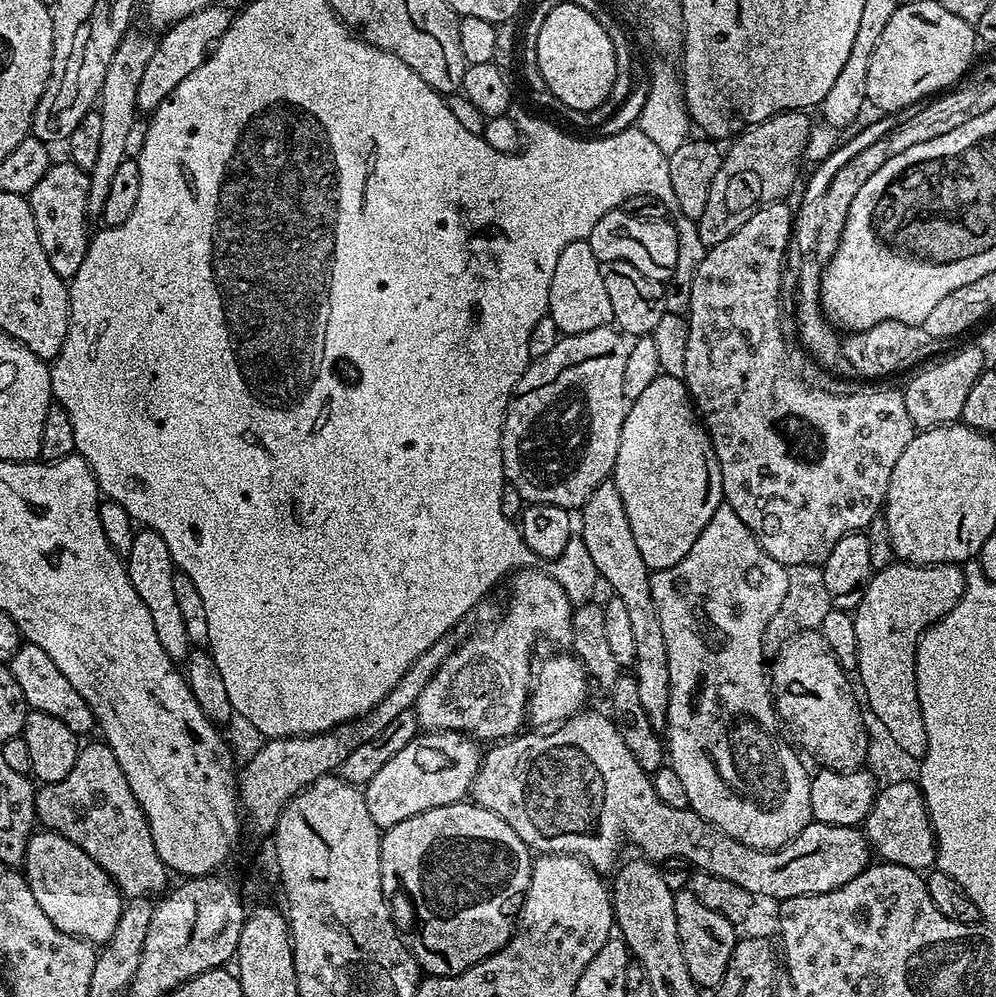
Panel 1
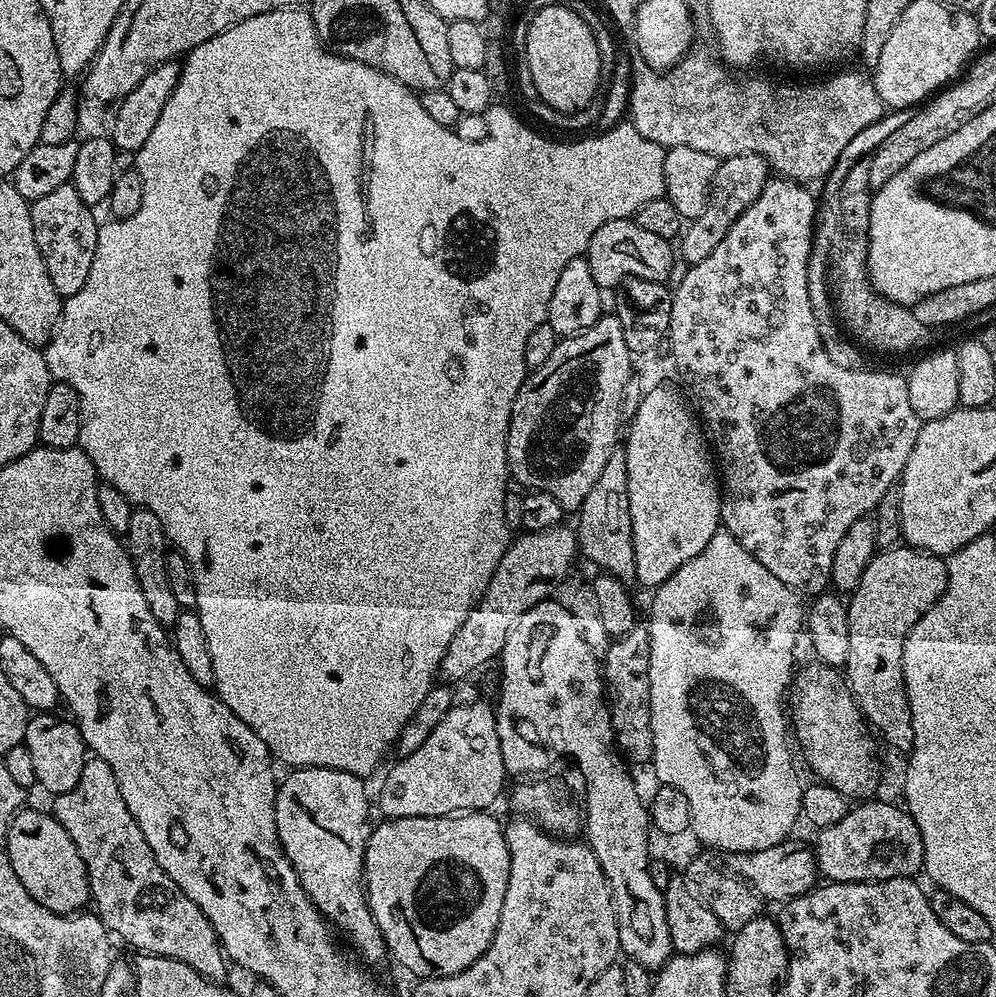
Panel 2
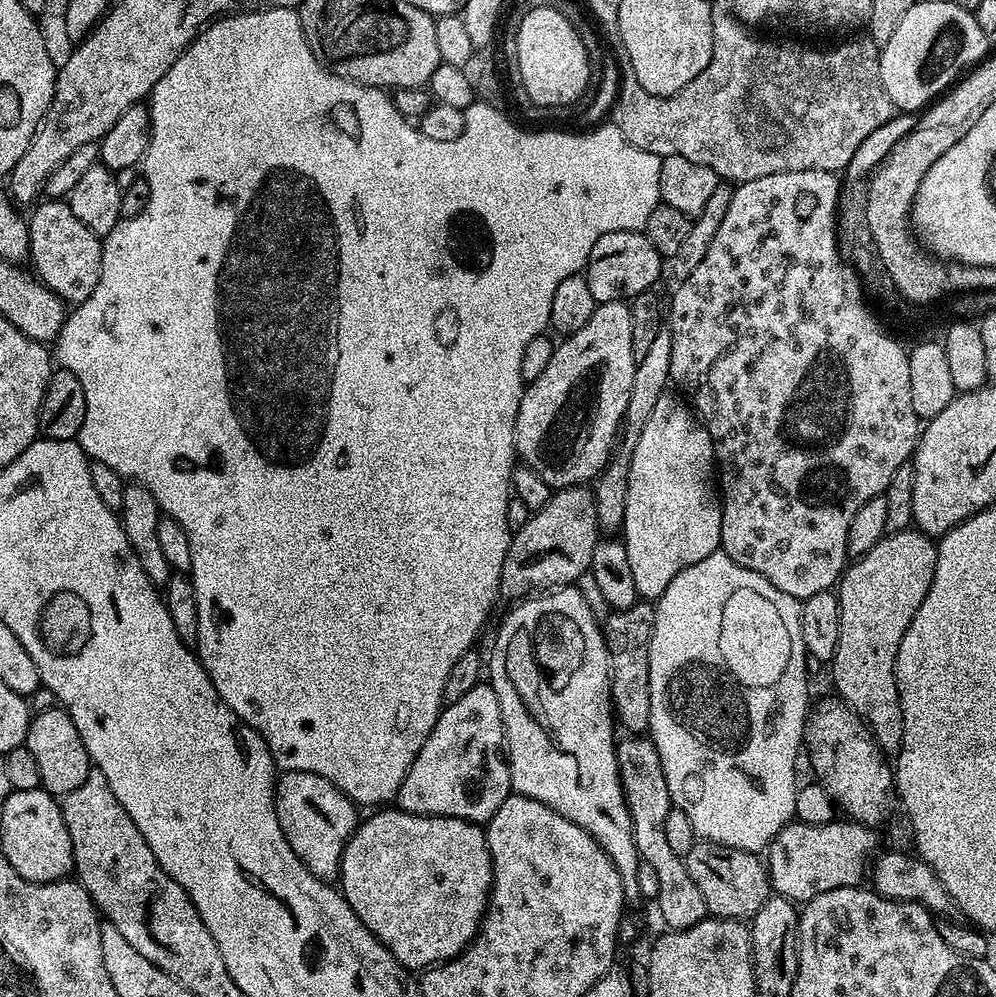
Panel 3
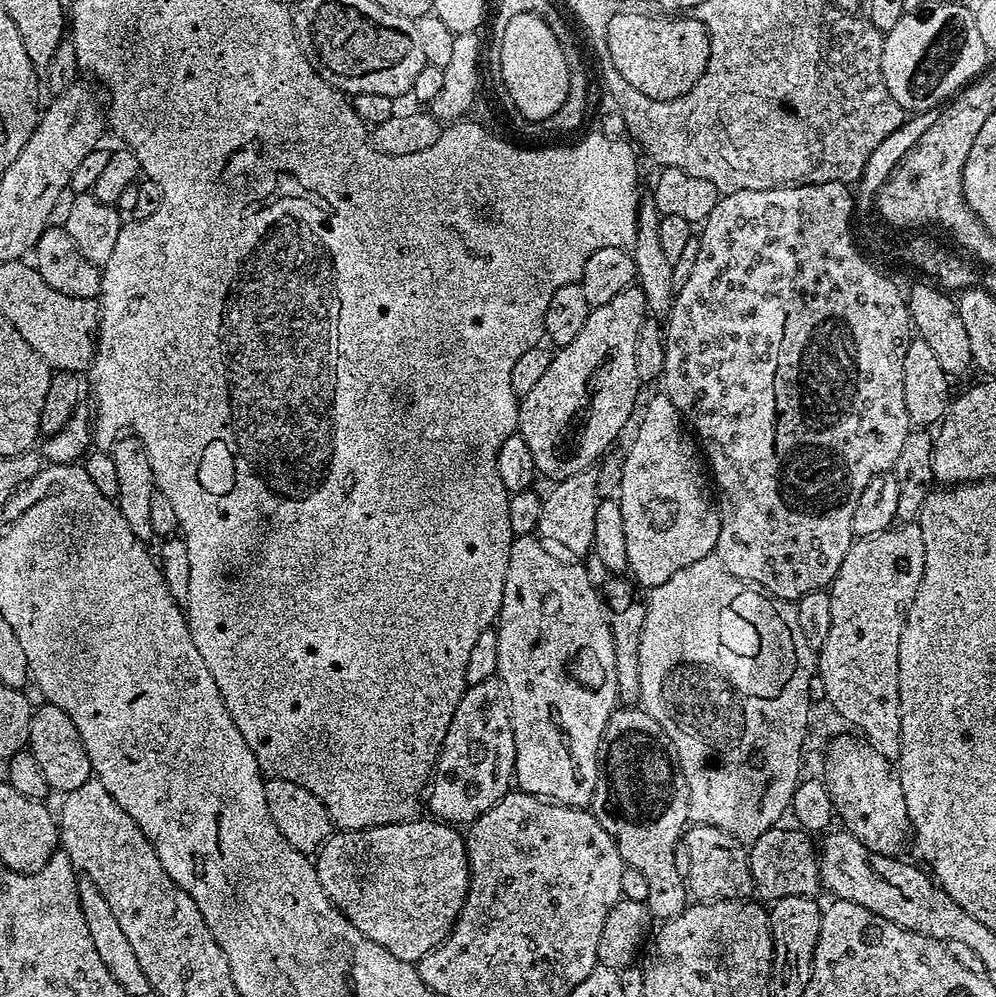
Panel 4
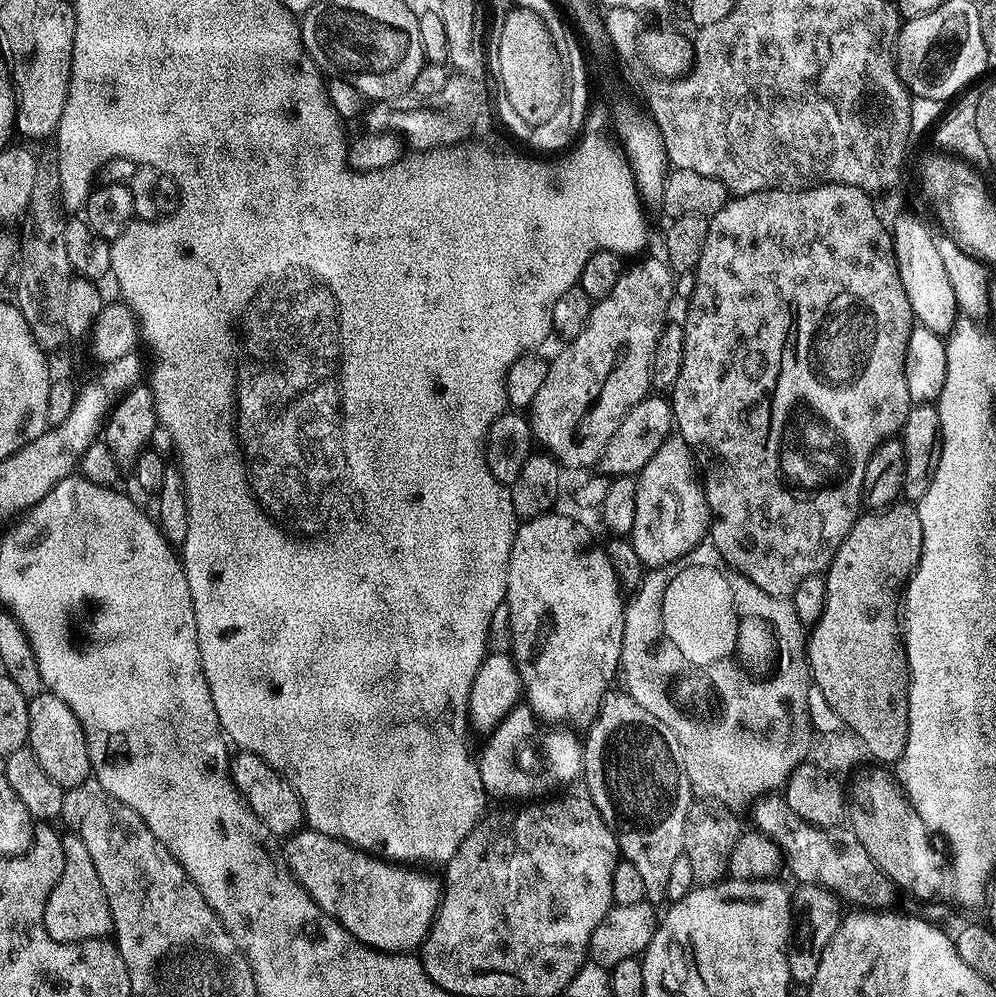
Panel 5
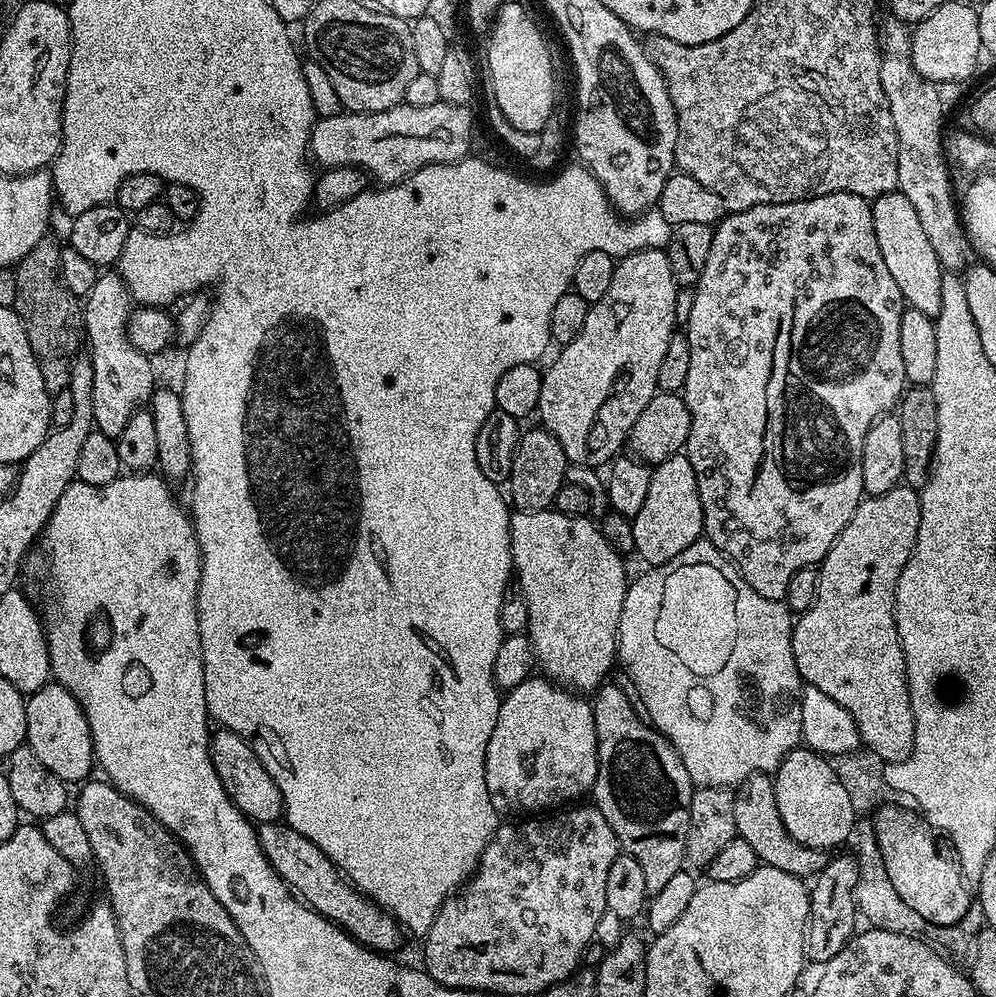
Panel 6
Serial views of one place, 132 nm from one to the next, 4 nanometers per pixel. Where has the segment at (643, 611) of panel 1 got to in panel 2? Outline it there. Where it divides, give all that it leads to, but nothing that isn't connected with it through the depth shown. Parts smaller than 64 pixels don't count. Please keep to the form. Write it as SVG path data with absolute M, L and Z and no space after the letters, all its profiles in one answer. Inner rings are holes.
M616 447L610 454L610 462L602 474L598 474L586 502L578 509L580 521L574 524L576 543L581 557L593 560L601 573L618 578L623 584L631 585L636 579L634 566L634 534L630 518L630 482L626 474L626 454L623 447Z

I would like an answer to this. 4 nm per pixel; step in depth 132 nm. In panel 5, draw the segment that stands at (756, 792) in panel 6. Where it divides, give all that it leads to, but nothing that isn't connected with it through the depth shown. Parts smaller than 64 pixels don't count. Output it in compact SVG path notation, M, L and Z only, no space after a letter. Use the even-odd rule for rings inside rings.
M769 794L754 805L755 827L780 847L783 863L792 871L797 885L820 884L829 892L836 893L841 901L849 900L852 906L872 910L884 906L888 900L890 881L875 862L866 854L862 842L853 834L851 827L819 828L806 822L784 801L783 795Z

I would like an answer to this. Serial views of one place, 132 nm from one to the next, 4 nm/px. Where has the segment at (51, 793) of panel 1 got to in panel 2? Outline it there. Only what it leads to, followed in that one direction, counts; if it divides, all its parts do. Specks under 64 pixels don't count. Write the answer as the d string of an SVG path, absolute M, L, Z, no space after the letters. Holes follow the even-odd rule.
M98 758L85 759L78 786L59 793L53 800L56 801L50 805L50 811L62 830L70 834L88 867L94 912L109 933L121 936L130 947L137 948L137 953L174 958L194 966L207 980L223 981L230 964L212 923L186 898L174 878L158 866L150 842L146 842L142 830L138 830L138 822L126 810L112 767Z

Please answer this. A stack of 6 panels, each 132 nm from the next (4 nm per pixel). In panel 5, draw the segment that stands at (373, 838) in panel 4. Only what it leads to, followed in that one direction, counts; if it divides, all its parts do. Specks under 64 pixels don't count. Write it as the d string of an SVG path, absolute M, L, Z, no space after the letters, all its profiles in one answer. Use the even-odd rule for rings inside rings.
M311 830L293 832L283 841L283 863L291 872L294 879L310 894L323 912L330 914L347 930L354 934L354 938L361 940L380 952L393 954L408 954L419 949L432 931L432 919L436 916L436 910L440 906L442 884L439 879L427 876L419 872L419 867L409 866L404 862L393 862L388 858L364 851L363 848L355 848L345 840L334 838L330 834L322 834Z

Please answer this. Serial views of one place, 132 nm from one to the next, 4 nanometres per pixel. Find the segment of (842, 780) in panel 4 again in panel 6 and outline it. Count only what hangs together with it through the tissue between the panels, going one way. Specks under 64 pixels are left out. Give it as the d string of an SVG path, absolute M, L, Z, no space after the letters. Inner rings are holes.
M888 802L874 813L873 832L878 850L882 850L882 862L886 862L886 874L890 874L894 890L898 890L898 898L902 898L914 914L922 914L926 922L943 928L957 924L974 902L973 897L968 897L969 885L960 875L959 867L940 853L928 821L919 811L911 811L895 808Z

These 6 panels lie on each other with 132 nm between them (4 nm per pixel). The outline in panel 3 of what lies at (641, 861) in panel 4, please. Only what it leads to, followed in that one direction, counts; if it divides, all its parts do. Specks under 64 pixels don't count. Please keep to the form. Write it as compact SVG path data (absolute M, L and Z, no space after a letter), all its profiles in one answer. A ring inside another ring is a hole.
M625 735L616 745L616 765L620 771L624 801L630 810L636 849L641 861L649 864L658 878L658 898L654 901L654 908L660 911L665 929L673 932L686 930L706 919L709 911L698 886L694 886L694 878L690 878L686 870L681 853L672 849L668 832L664 829L668 824L668 811L673 811L674 805L666 786L666 776L662 774L658 750L647 735Z

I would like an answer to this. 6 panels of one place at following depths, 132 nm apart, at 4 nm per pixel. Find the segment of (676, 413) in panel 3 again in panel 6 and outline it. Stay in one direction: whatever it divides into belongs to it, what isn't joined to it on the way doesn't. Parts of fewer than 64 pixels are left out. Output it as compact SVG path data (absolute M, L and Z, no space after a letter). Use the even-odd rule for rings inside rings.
M687 455L671 456L652 468L646 502L642 502L642 510L638 510L638 514L631 517L631 522L635 555L641 556L648 566L665 564L670 562L670 558L678 558L678 554L682 554L686 546L704 536L704 515L702 498L698 494L698 478Z

